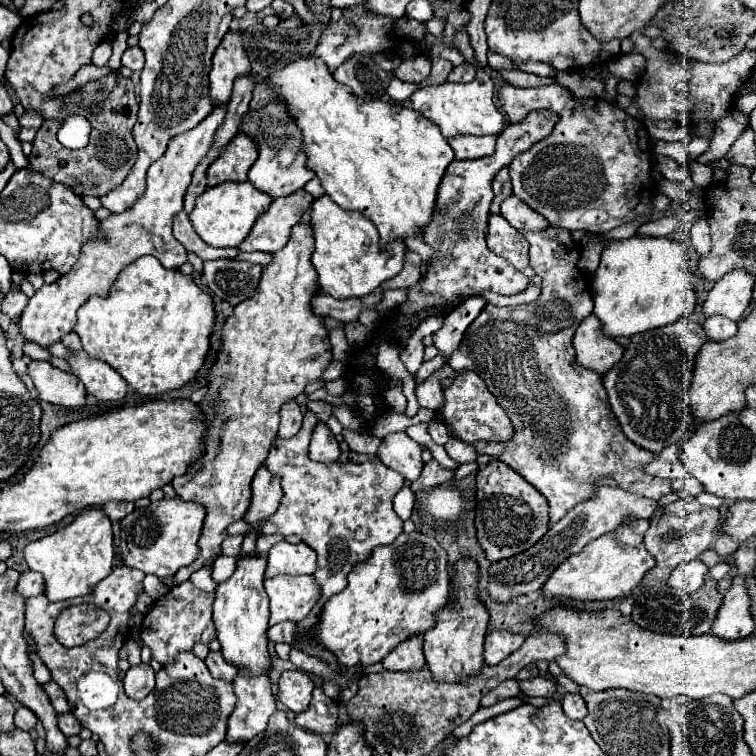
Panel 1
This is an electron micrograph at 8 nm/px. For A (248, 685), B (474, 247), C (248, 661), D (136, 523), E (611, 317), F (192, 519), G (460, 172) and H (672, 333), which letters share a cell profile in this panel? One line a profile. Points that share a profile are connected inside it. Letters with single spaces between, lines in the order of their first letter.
A
B G
C
D F
E
H

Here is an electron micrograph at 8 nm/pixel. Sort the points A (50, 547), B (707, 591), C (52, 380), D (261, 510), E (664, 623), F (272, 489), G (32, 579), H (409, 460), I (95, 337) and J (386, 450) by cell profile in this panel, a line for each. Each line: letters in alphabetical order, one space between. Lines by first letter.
A
B E
C
D F
G
H J
I

